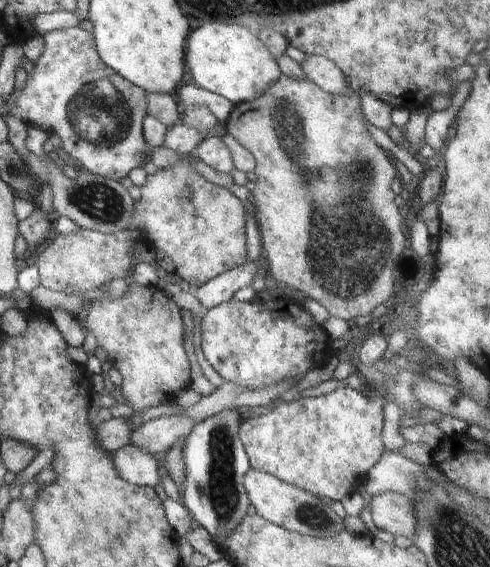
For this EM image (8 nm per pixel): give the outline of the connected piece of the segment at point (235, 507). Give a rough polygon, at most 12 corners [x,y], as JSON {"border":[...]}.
{"border":[[235,409],[181,438],[181,502],[217,546],[250,504]]}

